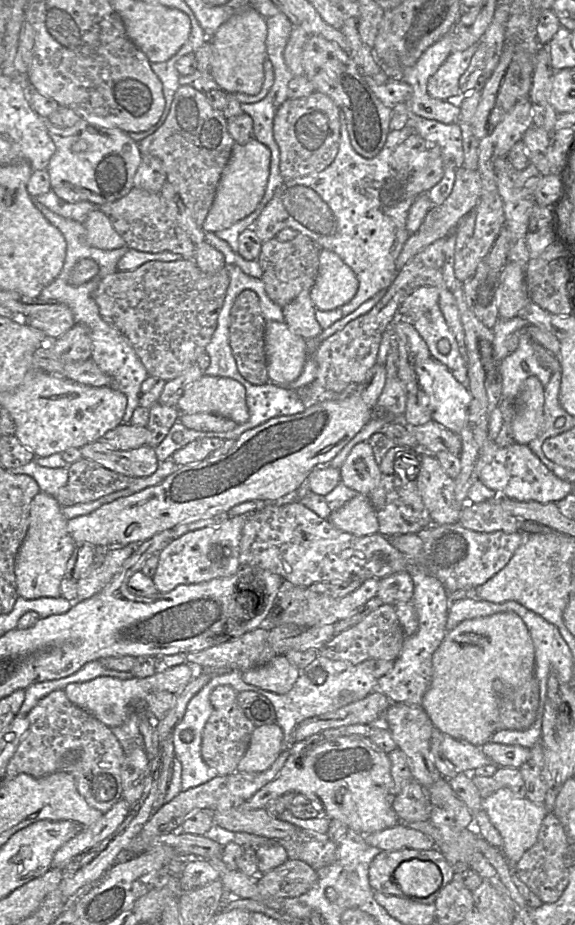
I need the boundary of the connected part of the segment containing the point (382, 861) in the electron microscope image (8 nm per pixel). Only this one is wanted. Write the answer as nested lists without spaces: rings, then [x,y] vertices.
[[[406,848],[394,851],[381,851],[372,860],[369,867],[369,883],[371,888],[374,891],[386,895],[394,895],[419,903],[435,903],[438,897],[438,892],[435,892],[426,898],[415,898],[404,893],[397,884],[394,876],[396,868],[403,861],[410,859],[426,860],[436,864],[443,877],[442,887],[448,885],[454,877],[455,872],[452,866],[447,862],[442,852],[437,848],[429,850]]]

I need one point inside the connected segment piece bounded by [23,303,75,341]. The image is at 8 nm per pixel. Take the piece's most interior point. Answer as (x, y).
(54, 320)

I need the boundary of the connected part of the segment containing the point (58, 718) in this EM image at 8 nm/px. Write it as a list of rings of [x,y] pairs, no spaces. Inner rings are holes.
[[[64,690],[52,691],[27,713],[29,728],[10,759],[4,779],[21,773],[34,778],[65,772],[71,774],[79,794],[93,808],[105,813],[122,799],[121,767],[126,752],[111,729],[73,704]]]

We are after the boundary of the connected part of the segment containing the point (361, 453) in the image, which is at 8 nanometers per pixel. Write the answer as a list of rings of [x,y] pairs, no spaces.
[[[368,441],[356,444],[340,468],[340,479],[348,488],[367,495],[381,478],[379,465]]]

